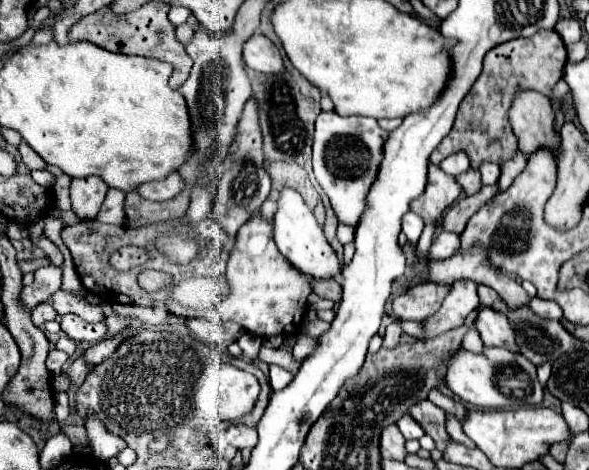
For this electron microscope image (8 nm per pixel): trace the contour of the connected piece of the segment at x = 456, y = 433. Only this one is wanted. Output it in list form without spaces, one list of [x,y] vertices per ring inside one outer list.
[[[447,415],[447,433],[451,435],[451,439],[455,439],[457,443],[465,445],[465,447],[475,447],[475,443],[463,433],[463,425],[453,417],[453,415]]]

